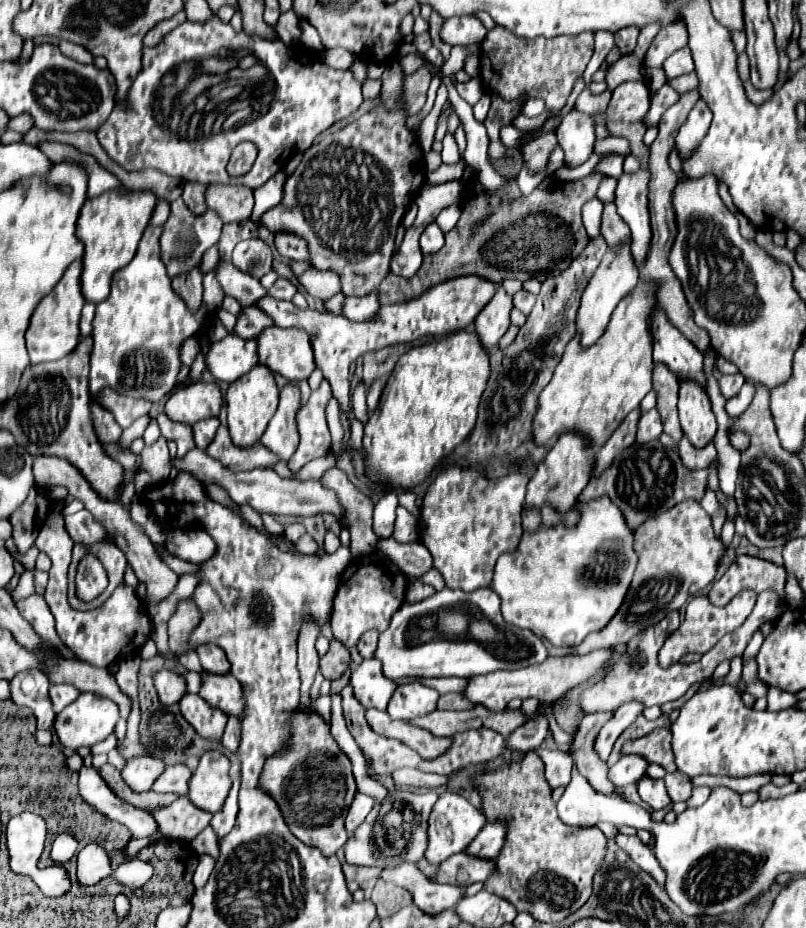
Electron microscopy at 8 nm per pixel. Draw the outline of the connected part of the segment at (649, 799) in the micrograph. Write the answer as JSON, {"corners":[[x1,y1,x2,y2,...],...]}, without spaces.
{"corners":[[644,776,638,784,638,794,652,810,662,810,670,804,670,796,666,792,664,780,650,780]]}

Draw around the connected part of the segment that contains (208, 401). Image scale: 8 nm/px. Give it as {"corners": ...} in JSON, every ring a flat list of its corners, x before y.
{"corners":[[192,382,172,392,164,412,172,422,194,424,204,418,218,416,222,394,214,382]]}

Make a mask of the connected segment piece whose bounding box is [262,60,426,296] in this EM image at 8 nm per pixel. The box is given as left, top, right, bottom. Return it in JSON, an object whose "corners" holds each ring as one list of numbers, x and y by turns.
{"corners":[[390,60,382,74,380,102,362,118,310,146,304,152,298,170,284,184,282,204,262,216,262,224,270,232,288,232,304,238,312,250,312,266,336,272,344,280,342,294,346,296,366,296,388,276,390,258,396,246,396,230,426,180,424,152,418,144,416,132,406,128,408,112,406,104,400,100,402,92,404,70,396,60]]}

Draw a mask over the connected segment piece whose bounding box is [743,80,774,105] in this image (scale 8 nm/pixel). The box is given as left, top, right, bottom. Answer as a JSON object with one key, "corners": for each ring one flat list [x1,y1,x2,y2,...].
{"corners":[[750,80,745,81,743,85,746,90,747,98,756,105,760,105,764,103,774,93,773,89,768,89,768,90,755,89,754,86,751,84]]}

